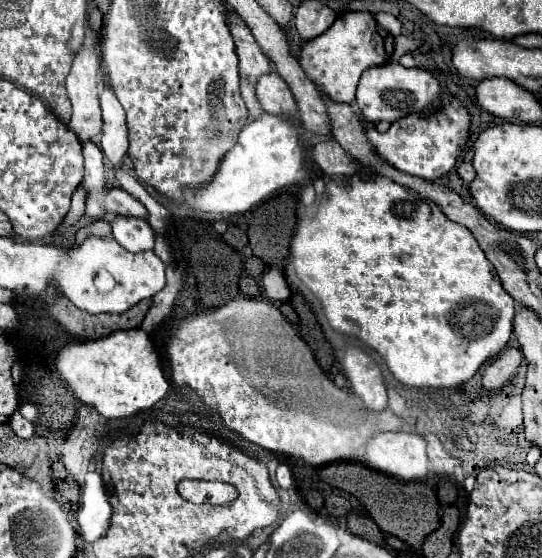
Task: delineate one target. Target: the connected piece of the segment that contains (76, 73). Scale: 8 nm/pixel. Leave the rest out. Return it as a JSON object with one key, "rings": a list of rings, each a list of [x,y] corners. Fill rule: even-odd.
{"rings":[[[81,47],[75,53],[71,73],[67,75],[67,95],[73,105],[73,115],[69,127],[81,137],[81,141],[95,139],[101,129],[101,109],[97,97],[97,71],[101,67],[101,59],[95,49]]]}

